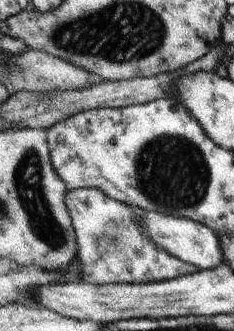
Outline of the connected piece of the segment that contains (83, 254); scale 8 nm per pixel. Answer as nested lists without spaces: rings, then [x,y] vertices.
[[[72,189],[71,191],[66,191],[65,194],[65,207],[68,211],[69,217],[71,218],[71,225],[73,226],[73,231],[75,234],[75,243],[76,243],[76,252],[75,256],[81,264],[81,280],[80,282],[90,283],[95,285],[103,285],[108,283],[141,283],[141,282],[154,282],[161,280],[168,280],[174,277],[181,277],[182,275],[189,275],[192,273],[198,272],[199,268],[190,263],[182,262],[178,258],[174,258],[171,254],[168,254],[166,251],[159,249],[144,233],[139,223],[137,222],[137,217],[135,216],[138,213],[136,208],[132,208],[127,204],[122,204],[121,202],[115,201],[114,199],[104,196],[102,192],[96,189]]]

